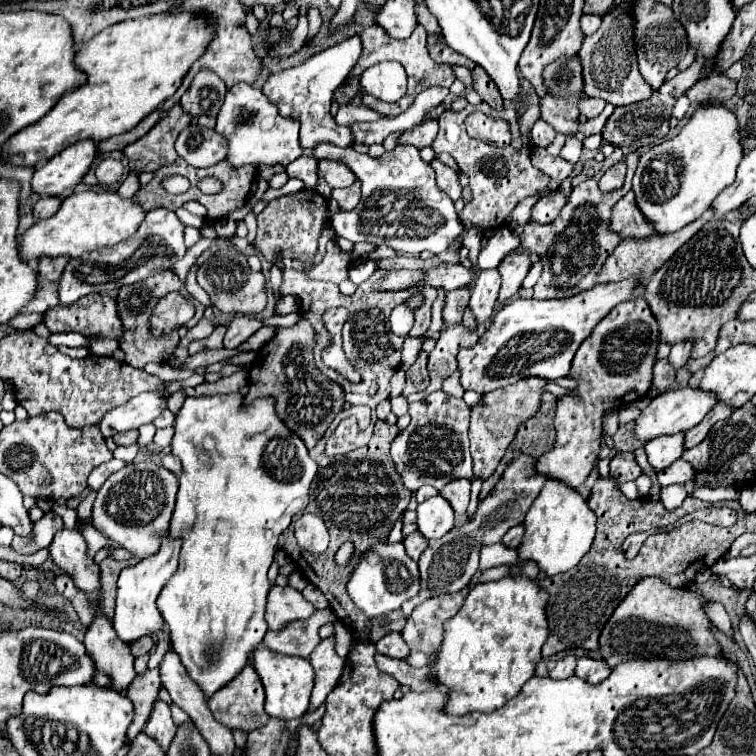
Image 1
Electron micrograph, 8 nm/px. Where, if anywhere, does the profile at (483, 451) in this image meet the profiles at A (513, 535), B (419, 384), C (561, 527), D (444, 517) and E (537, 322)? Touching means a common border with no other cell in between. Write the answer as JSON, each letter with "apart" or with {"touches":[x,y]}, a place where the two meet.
{"A":"apart","B":"apart","C":"apart","D":"apart","E":{"touches":[516,382]}}

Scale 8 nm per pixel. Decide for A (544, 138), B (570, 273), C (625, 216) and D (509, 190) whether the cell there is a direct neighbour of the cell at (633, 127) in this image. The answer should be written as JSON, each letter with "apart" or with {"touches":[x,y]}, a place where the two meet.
{"A":"apart","B":{"touches":[625,152]},"C":"apart","D":"apart"}

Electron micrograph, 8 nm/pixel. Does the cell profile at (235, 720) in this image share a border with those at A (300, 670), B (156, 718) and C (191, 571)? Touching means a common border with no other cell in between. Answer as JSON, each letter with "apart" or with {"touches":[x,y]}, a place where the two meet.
{"A":{"touches":[263,687]},"B":"apart","C":{"touches":[229,681]}}

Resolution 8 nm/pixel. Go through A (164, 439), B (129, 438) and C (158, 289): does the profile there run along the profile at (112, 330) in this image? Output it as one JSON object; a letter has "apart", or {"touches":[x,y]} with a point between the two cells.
{"A":"apart","B":"apart","C":{"touches":[118,317]}}

